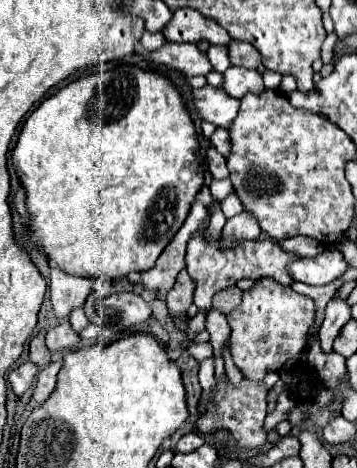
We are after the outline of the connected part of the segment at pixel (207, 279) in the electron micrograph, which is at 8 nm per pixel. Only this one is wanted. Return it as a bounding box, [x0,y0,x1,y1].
[187,230,299,310]

